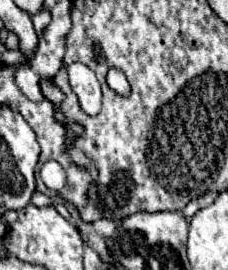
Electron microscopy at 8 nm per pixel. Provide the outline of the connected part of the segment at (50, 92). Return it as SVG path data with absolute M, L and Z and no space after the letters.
M51 79L41 81L41 89L43 89L43 95L45 95L49 101L53 101L55 105L59 105L61 99L65 99L65 95L63 95L61 91L57 91L57 87L53 87L53 81L51 81Z

